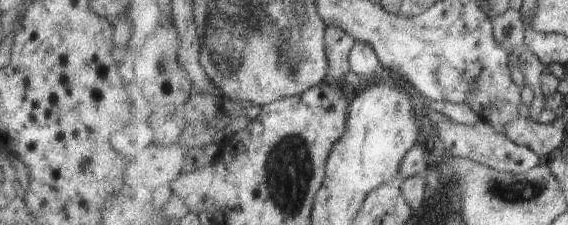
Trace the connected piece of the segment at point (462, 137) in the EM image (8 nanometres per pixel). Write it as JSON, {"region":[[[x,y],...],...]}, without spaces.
{"region":[[[454,120],[443,121],[436,125],[438,128],[439,138],[446,146],[446,153],[451,156],[461,156],[462,158],[473,159],[477,163],[489,165],[499,171],[524,174],[539,164],[546,162],[536,151],[530,147],[519,145],[512,139],[509,139],[503,133],[495,129],[495,125],[483,120],[478,121],[475,125],[459,125]]]}

